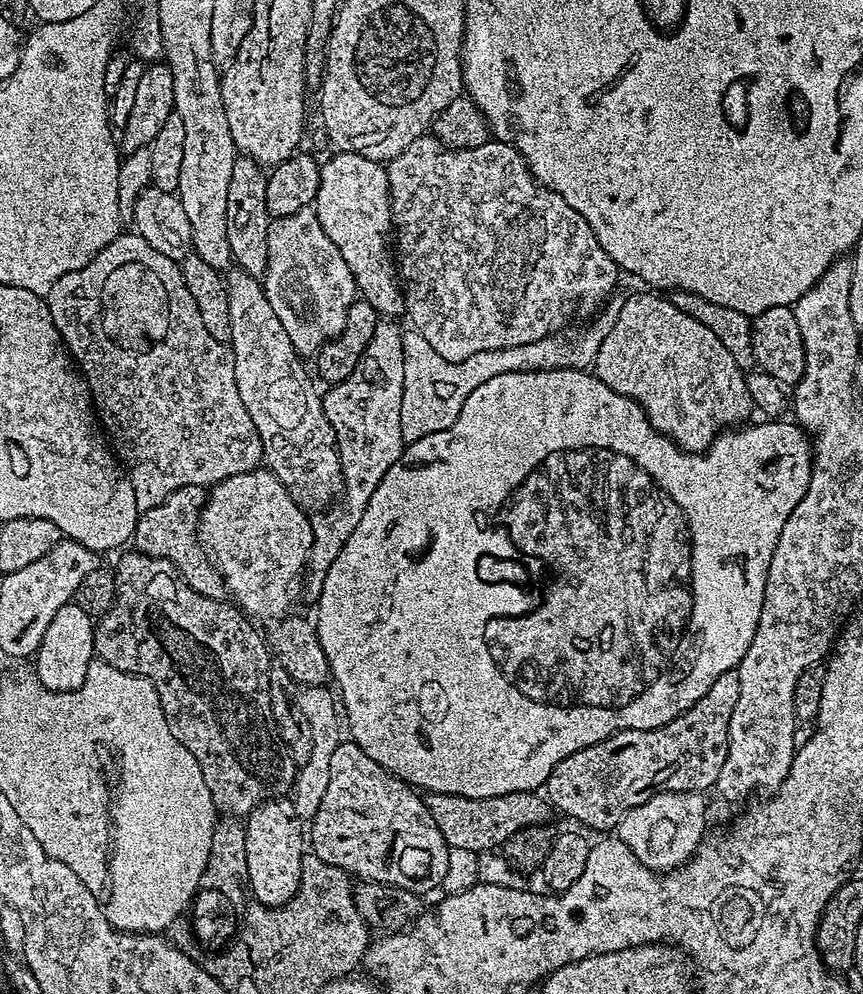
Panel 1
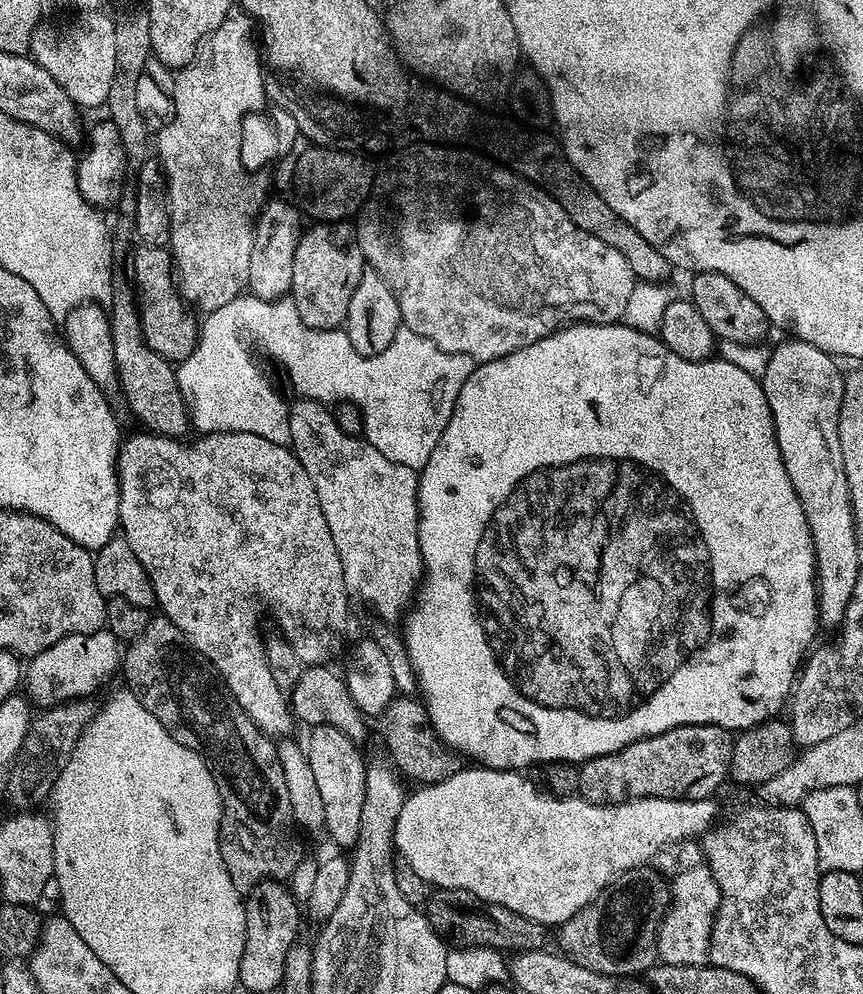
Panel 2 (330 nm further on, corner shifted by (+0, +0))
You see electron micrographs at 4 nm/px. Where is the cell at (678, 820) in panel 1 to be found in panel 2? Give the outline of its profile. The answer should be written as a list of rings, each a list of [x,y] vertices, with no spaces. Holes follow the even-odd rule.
[[[699,863],[693,868],[684,868],[676,877],[671,877],[672,902],[668,906],[664,921],[660,923],[660,933],[658,934],[658,956],[665,964],[698,966],[709,963],[708,951],[710,950],[712,927],[716,921],[716,911],[720,905],[720,890],[718,882],[712,877],[711,870],[708,869],[707,863]]]

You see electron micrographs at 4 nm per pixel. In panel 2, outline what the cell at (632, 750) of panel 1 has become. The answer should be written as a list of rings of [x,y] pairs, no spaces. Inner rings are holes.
[[[683,724],[657,736],[635,740],[622,750],[579,765],[579,795],[595,804],[621,804],[638,798],[706,800],[730,776],[733,733],[713,724]]]

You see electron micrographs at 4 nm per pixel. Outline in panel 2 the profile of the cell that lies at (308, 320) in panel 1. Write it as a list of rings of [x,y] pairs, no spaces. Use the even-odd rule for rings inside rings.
[[[269,199],[256,217],[256,237],[254,250],[250,254],[247,291],[260,299],[279,300],[291,293],[294,282],[294,250],[298,250],[302,231],[301,213],[297,205],[293,204],[287,204],[284,200]]]

